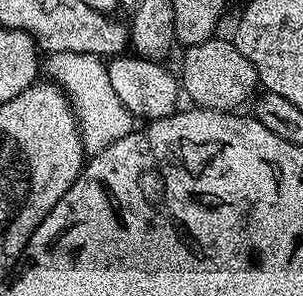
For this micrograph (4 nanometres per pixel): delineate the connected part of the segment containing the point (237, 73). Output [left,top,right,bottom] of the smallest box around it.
[181,38,260,112]

